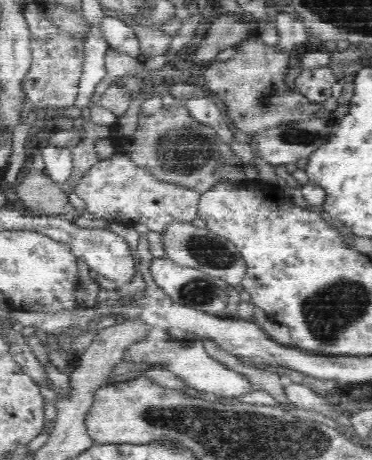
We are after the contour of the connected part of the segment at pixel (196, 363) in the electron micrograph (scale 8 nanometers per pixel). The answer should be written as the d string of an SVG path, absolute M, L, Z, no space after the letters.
M153 327L146 340L131 344L126 351L131 351L133 362L137 363L142 358L148 365L161 363L166 370L173 372L185 384L197 391L213 393L220 398L237 398L240 395L257 391L257 386L251 384L247 378L239 376L237 372L229 370L229 368L211 358L204 349L202 340L190 340L189 346L185 346L185 348L175 348L172 341L173 339L166 330Z

